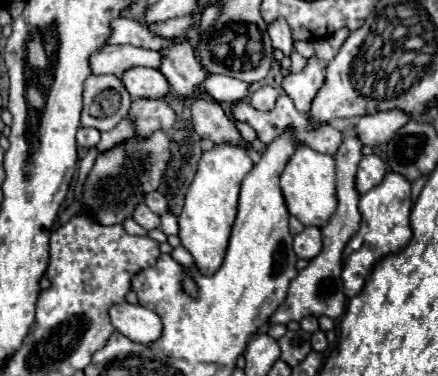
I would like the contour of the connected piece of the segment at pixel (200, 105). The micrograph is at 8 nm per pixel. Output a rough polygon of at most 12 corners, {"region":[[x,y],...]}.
{"region":[[210,98],[192,100],[194,130],[212,142],[244,144]]}

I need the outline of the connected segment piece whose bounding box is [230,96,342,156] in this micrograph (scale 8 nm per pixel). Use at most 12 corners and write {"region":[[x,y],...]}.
{"region":[[280,96],[270,112],[232,104],[234,120],[248,124],[264,144],[290,130],[322,154],[334,156],[342,134],[314,124]]}

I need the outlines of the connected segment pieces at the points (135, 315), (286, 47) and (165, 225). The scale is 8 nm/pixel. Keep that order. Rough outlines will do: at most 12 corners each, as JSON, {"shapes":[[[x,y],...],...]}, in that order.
{"shapes":[[[128,302],[112,306],[114,328],[138,344],[162,336],[160,318]],[[276,20],[270,28],[272,46],[284,56],[294,52],[294,40],[286,20]],[[172,212],[162,216],[160,230],[166,236],[178,234],[178,218]]]}

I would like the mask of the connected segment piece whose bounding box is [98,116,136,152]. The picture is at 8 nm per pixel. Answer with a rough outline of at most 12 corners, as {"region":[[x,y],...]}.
{"region":[[122,118],[112,130],[102,132],[98,152],[134,136],[134,120]]}

